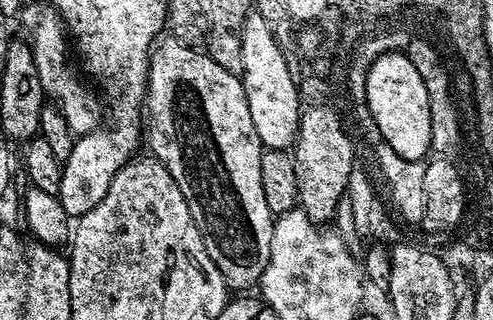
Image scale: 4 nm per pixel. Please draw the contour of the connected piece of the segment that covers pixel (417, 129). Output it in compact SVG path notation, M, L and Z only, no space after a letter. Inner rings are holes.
M385 52L382 56L369 61L370 69L366 72L366 99L364 104L369 108L372 118L379 127L380 134L392 146L396 154L408 160L421 160L429 149L432 138L432 118L429 112L428 92L424 88L424 79L413 66L406 52Z

